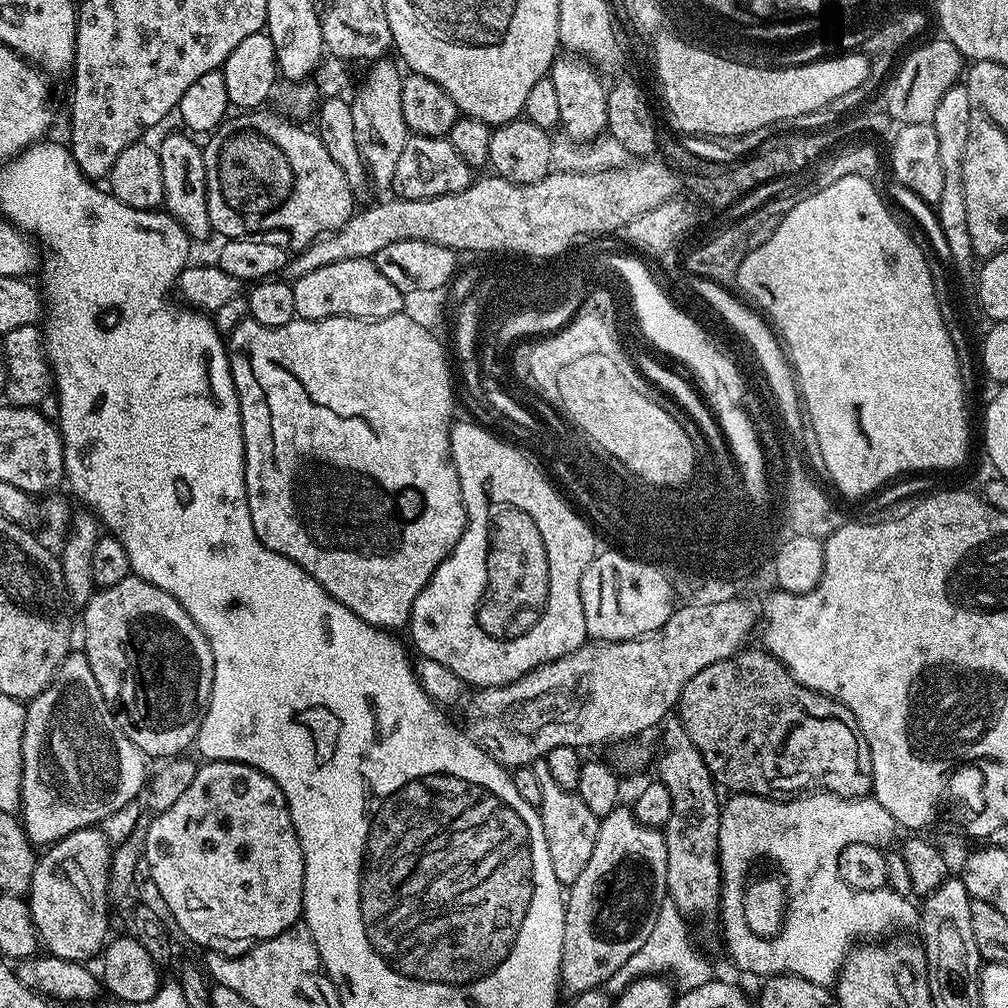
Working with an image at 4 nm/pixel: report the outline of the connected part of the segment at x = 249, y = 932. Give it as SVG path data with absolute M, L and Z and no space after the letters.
M209 760L201 763L194 774L194 782L190 782L190 787L182 793L182 798L178 798L178 802L174 802L170 810L153 815L144 843L143 863L146 865L146 872L148 868L152 875L152 884L156 887L157 894L164 899L164 904L168 907L167 915L172 915L177 926L196 944L208 944L211 940L269 940L297 923L304 911L304 855L288 813L286 798L269 776L245 764L229 760Z

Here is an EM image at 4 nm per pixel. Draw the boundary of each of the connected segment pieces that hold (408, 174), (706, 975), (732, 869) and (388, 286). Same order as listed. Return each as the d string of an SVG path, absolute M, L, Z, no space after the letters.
M409 135L402 154L398 157L398 167L394 170L391 191L401 200L421 200L438 198L446 194L461 192L471 186L474 170L464 161L462 154L442 136Z
M665 900L659 908L654 929L650 930L645 945L610 976L604 985L605 991L609 995L617 996L623 992L625 985L632 984L644 976L669 976L675 989L680 992L689 992L712 980L715 975L712 964L705 954L694 946L688 924L687 917L678 911L676 904L671 900Z
M814 792L800 794L795 798L769 798L767 796L749 796L747 794L732 794L723 801L720 809L721 826L718 827L718 854L720 855L720 914L718 925L724 931L724 948L728 956L744 972L759 978L771 978L773 976L801 976L810 982L821 986L832 986L836 983L836 977L840 975L840 968L844 965L849 952L857 947L858 942L876 942L881 938L888 938L895 928L915 929L918 924L918 908L912 905L913 901L907 895L885 887L871 892L870 890L854 889L848 892L848 884L842 880L839 873L839 855L846 846L851 843L868 843L877 846L885 846L898 833L896 820L871 795L867 796L836 796L833 792Z
M346 258L342 262L330 262L330 266L320 266L318 270L310 270L310 274L295 277L292 289L294 310L302 320L321 320L331 316L381 320L405 311L405 293L384 277L372 258Z

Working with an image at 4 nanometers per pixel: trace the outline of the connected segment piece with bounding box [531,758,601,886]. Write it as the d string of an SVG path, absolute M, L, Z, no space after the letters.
M544 758L537 760L531 767L542 786L542 802L538 811L550 850L550 866L554 866L554 878L558 878L560 885L570 886L578 878L578 874L586 870L586 862L590 862L590 854L594 854L594 842L598 838L601 817L590 814L586 802L582 802L575 791L563 789L554 782Z

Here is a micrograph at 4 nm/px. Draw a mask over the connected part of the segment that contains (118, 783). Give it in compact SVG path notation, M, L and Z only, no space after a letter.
M72 650L51 687L27 701L22 734L24 774L19 819L33 845L51 846L77 828L99 825L146 788L143 752L126 738L104 700L83 651Z

